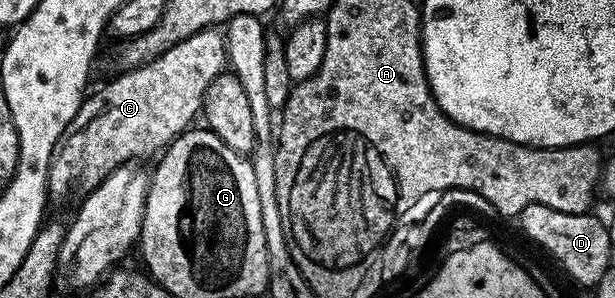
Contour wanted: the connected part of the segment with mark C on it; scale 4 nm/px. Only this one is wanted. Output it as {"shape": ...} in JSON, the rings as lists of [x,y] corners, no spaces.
{"shape":[[[217,28],[204,29],[196,35],[188,35],[174,47],[144,63],[135,69],[119,72],[115,81],[110,81],[99,93],[91,92],[78,108],[78,114],[66,128],[66,136],[62,138],[54,151],[54,158],[48,171],[46,184],[49,196],[66,197],[79,189],[79,194],[92,192],[112,171],[122,165],[137,162],[138,157],[146,157],[149,153],[157,154],[181,133],[191,128],[194,116],[199,116],[202,100],[211,83],[227,68],[226,43],[223,34]]]}

